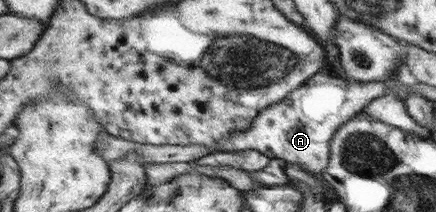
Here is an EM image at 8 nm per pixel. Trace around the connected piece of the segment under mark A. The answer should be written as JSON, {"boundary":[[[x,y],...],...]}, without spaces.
{"boundary":[[[324,73],[312,76],[299,90],[294,90],[282,102],[273,104],[253,120],[247,130],[235,131],[231,138],[220,142],[220,150],[235,152],[236,150],[255,150],[269,156],[269,158],[280,158],[293,167],[300,167],[313,174],[322,174],[329,166],[331,160],[331,141],[342,124],[351,120],[356,114],[365,110],[373,100],[385,96],[387,92],[385,81],[363,82],[351,78],[337,78]]]}

